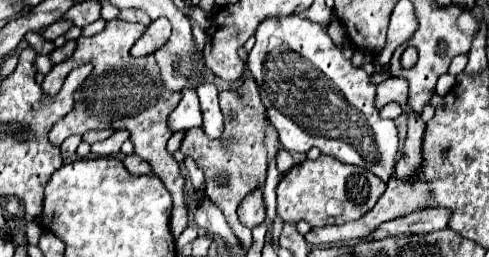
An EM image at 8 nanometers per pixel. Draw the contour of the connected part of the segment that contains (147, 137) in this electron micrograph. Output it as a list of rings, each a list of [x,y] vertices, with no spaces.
[[[112,19],[106,23],[104,31],[100,31],[92,37],[76,39],[74,55],[70,59],[54,65],[52,71],[44,77],[44,83],[42,83],[44,93],[56,95],[60,91],[66,75],[72,69],[80,67],[82,63],[92,63],[94,69],[92,69],[90,77],[86,79],[86,83],[76,91],[74,111],[70,113],[70,117],[62,119],[60,123],[56,123],[50,129],[48,139],[52,145],[62,145],[62,141],[70,135],[84,135],[90,129],[114,127],[118,123],[118,119],[122,119],[122,129],[130,131],[130,141],[134,143],[134,153],[152,165],[154,173],[164,181],[166,189],[170,191],[170,195],[174,199],[170,229],[172,229],[174,239],[178,239],[178,235],[184,231],[184,227],[188,223],[188,217],[186,217],[186,203],[184,203],[184,195],[182,195],[184,177],[182,177],[174,157],[166,151],[166,141],[172,135],[166,119],[172,113],[172,109],[176,107],[176,103],[180,101],[180,91],[170,93],[162,87],[154,55],[148,55],[142,59],[136,59],[130,55],[132,45],[138,41],[138,37],[144,33],[144,29],[146,27],[142,23],[126,23],[120,19]]]

